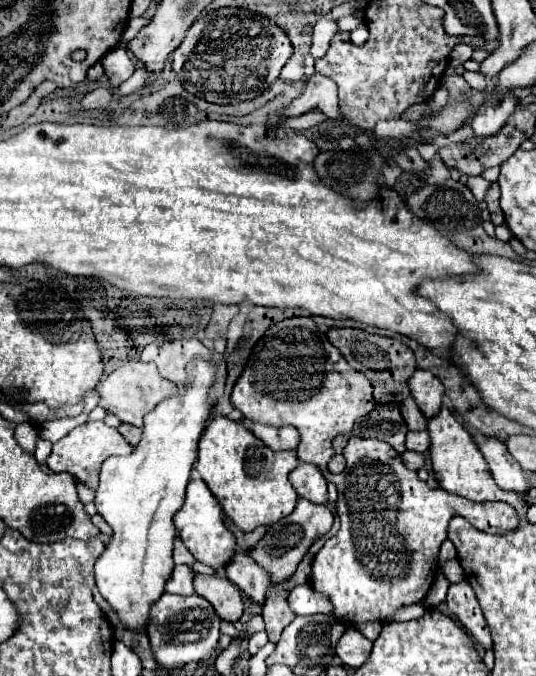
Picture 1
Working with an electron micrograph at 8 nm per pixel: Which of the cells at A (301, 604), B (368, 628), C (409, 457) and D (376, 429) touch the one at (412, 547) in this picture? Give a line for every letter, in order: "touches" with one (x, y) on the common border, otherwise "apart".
A: touches (326, 597)
B: touches (369, 620)
C: touches (405, 465)
D: touches (382, 441)

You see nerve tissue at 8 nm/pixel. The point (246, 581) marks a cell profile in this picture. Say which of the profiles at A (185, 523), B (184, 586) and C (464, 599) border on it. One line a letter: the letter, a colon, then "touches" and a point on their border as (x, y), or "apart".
A: touches (229, 561)
B: apart
C: apart

